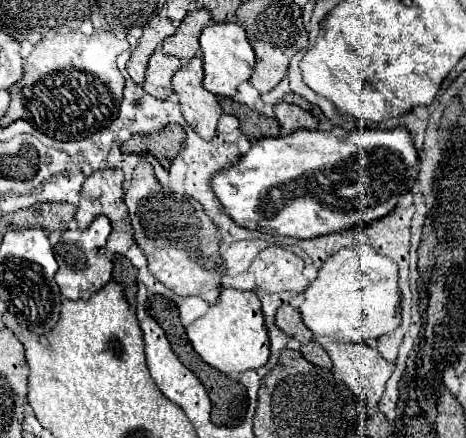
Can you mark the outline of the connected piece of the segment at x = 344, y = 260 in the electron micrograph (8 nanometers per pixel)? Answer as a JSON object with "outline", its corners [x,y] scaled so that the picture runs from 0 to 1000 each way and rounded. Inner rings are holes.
{"outline":[[[792,557],[745,562],[706,584],[650,671],[655,689],[642,699],[650,735],[700,801],[719,781],[781,781],[803,795],[822,763],[835,763],[861,735],[848,598],[813,584]]]}

